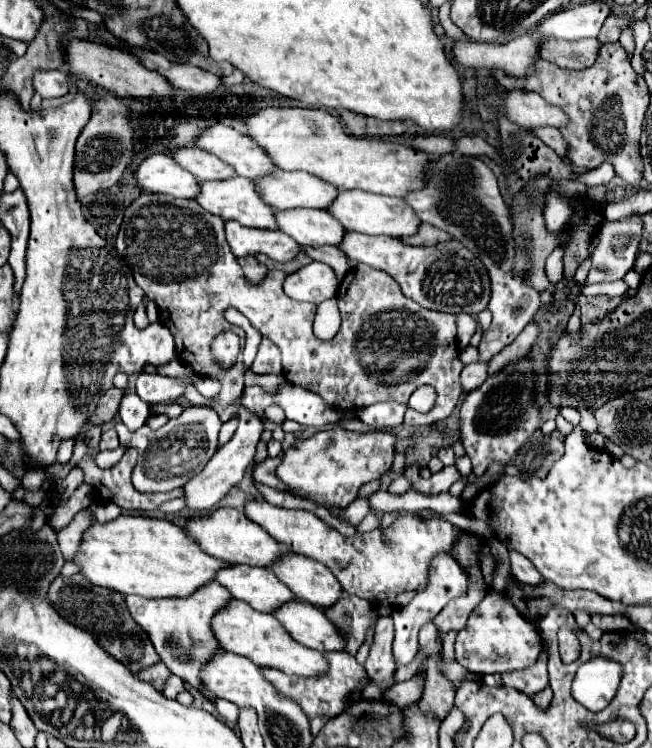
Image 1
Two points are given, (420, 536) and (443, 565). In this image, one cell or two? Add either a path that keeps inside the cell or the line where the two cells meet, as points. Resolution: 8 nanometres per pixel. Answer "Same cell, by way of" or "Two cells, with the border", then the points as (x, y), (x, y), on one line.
Two cells, with the border (406, 605), (412, 600), (412, 596), (416, 592), (422, 592), (424, 588), (427, 588), (432, 562), (440, 554), (452, 556)

